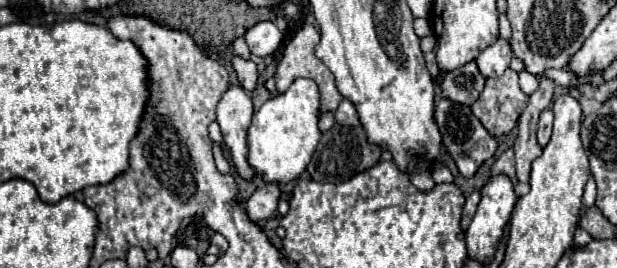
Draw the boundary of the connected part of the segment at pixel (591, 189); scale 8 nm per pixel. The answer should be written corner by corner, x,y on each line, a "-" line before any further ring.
590,175
590,177
588,177
588,183
586,183
586,187
584,187
582,211
580,211
580,213
584,213
588,207
592,207
592,205
594,205
594,199
596,199
596,181
594,181
594,177

